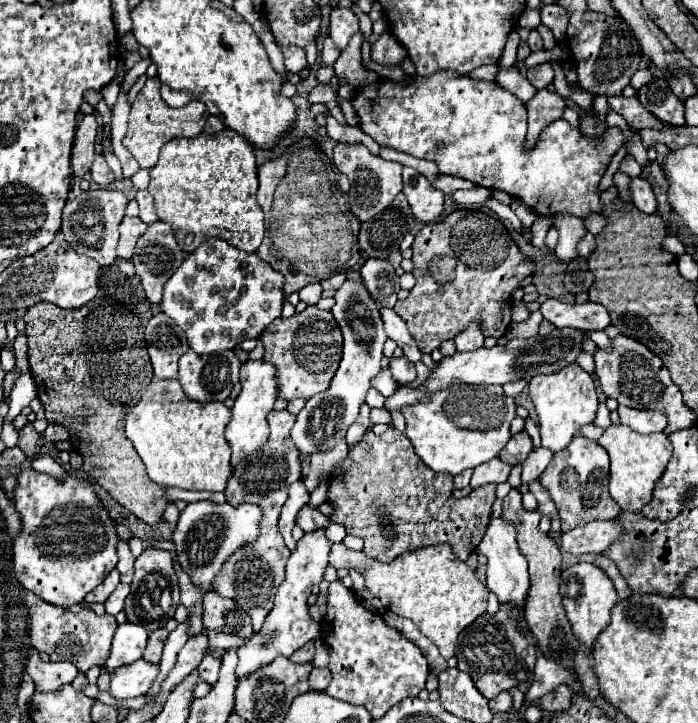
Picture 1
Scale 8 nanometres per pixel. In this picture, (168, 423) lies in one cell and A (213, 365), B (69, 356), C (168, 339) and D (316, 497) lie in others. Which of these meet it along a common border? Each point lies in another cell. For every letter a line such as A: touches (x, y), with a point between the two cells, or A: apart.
A: touches (195, 399)
B: touches (132, 443)
C: touches (166, 378)
D: apart

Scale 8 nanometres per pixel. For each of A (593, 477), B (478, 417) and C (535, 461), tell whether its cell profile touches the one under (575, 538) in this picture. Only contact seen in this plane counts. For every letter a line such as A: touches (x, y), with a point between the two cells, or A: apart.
A: touches (590, 520)
B: apart
C: apart

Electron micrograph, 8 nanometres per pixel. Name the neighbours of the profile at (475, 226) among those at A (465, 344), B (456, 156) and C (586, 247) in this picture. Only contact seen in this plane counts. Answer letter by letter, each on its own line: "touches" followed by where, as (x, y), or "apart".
A: touches (468, 324)
B: apart
C: apart

